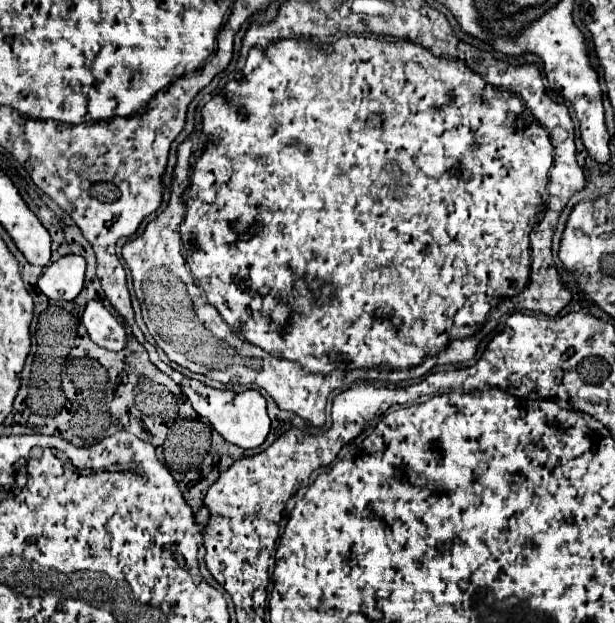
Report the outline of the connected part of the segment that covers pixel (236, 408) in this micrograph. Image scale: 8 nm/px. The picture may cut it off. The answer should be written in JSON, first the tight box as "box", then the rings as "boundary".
{"box":[147,343,269,449],"boundary":[[[149,343],[149,347],[147,347],[147,351],[149,351],[151,361],[153,361],[163,373],[167,373],[167,375],[183,389],[183,393],[185,393],[187,399],[191,401],[193,409],[195,409],[201,417],[205,417],[205,419],[213,425],[213,429],[215,429],[225,441],[229,441],[229,443],[233,443],[233,445],[237,445],[237,447],[243,447],[243,449],[259,447],[259,445],[265,441],[265,437],[267,437],[267,433],[269,433],[269,415],[267,415],[267,409],[265,409],[265,399],[261,397],[259,391],[233,393],[233,391],[211,389],[211,387],[199,383],[197,379],[189,379],[189,377],[181,375],[179,371],[171,369],[169,365],[165,365],[165,363],[159,359],[159,355],[157,355],[157,351],[155,351],[155,347],[153,347],[151,343]]]}

